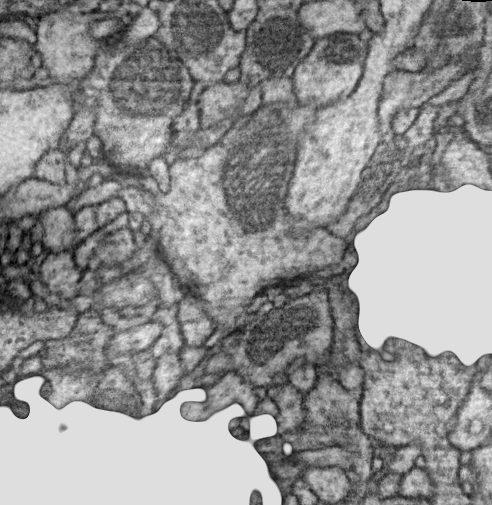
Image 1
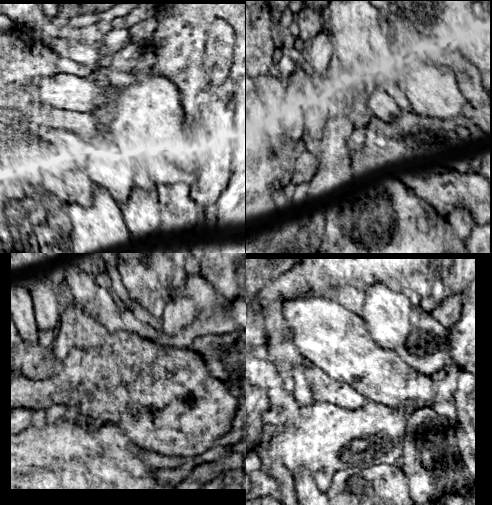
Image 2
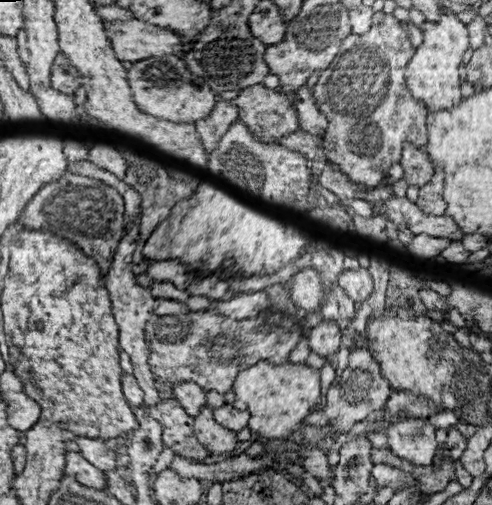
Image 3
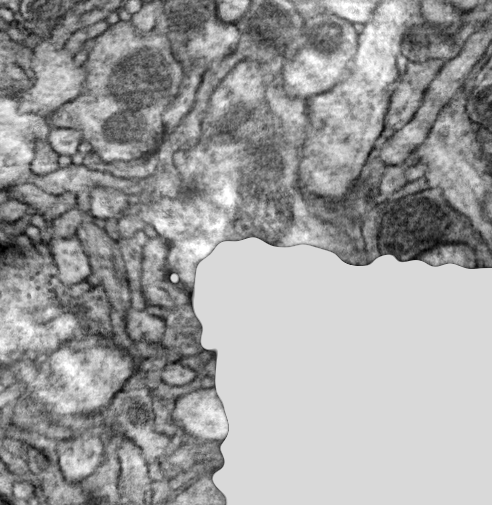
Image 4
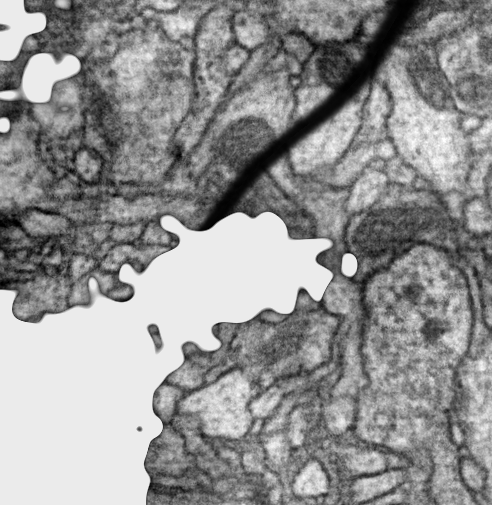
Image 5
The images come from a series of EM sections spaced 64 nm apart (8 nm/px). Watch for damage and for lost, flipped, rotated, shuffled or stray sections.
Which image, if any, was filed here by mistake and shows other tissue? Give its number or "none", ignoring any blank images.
none

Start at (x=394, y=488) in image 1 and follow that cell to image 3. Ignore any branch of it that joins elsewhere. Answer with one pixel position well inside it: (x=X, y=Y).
(x=117, y=486)

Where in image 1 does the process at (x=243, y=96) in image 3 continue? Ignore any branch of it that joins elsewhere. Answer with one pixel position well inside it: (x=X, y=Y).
(x=219, y=102)

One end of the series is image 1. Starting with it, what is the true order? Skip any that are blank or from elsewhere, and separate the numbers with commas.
1, 3, 4, 5, 2

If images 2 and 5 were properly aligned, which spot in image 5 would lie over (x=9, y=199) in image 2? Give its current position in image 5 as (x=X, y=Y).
(x=214, y=491)

